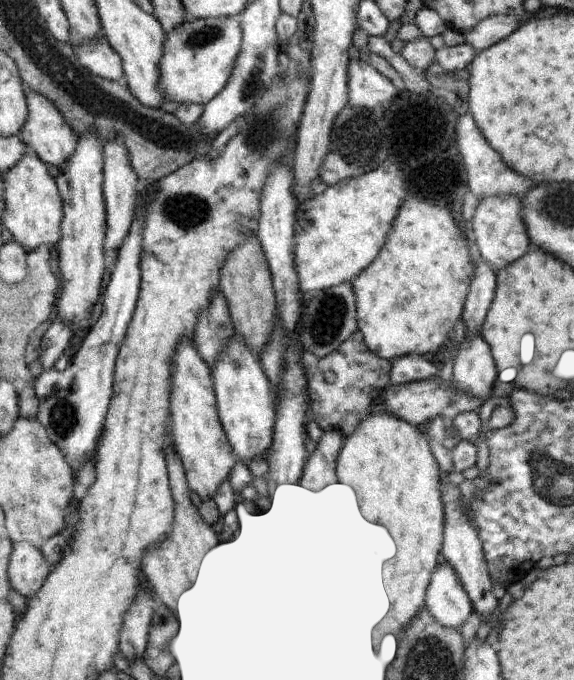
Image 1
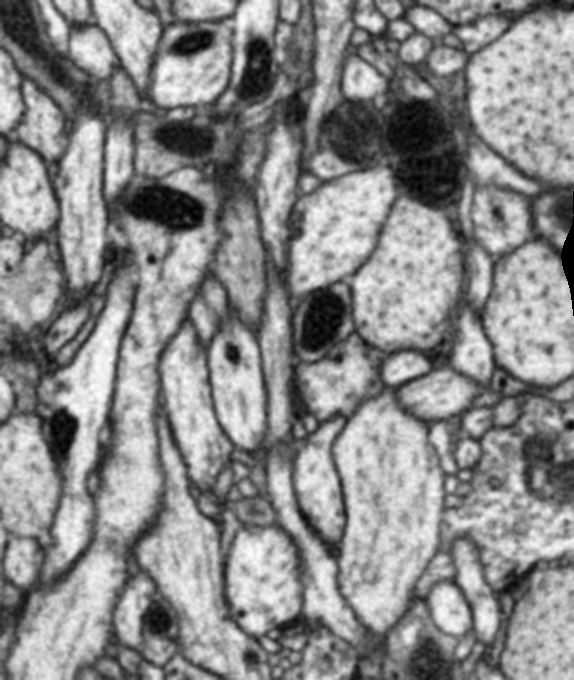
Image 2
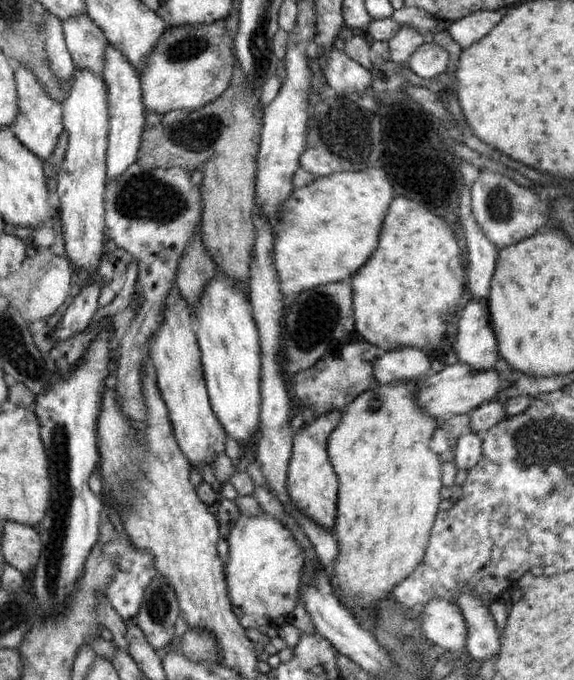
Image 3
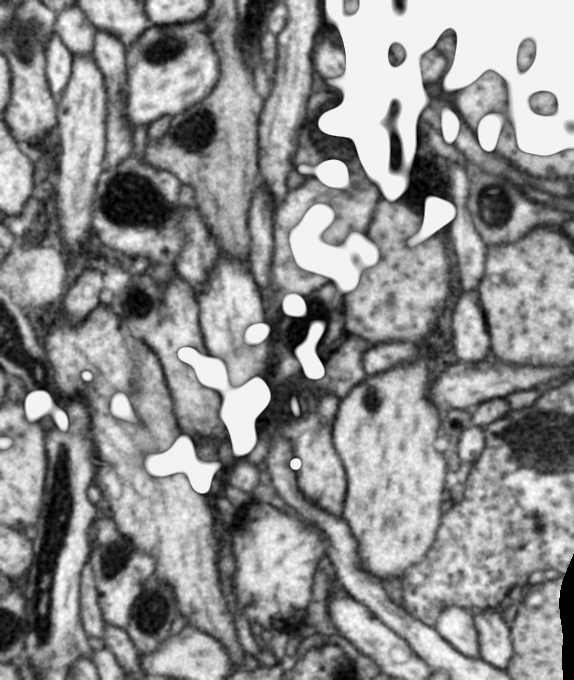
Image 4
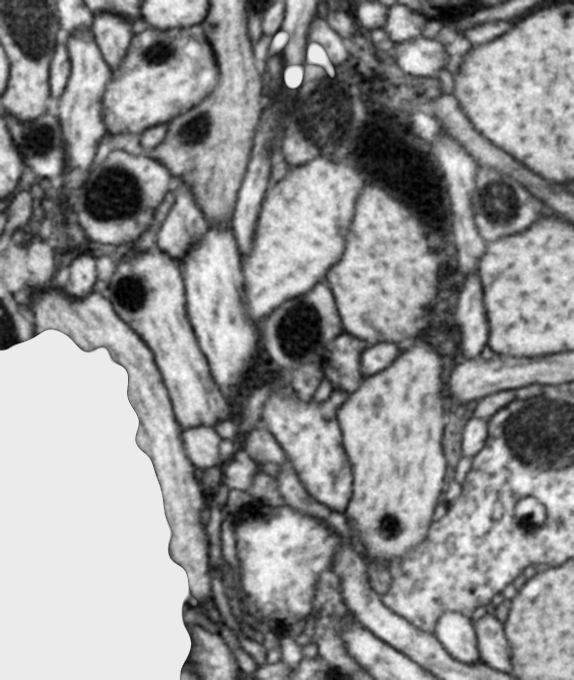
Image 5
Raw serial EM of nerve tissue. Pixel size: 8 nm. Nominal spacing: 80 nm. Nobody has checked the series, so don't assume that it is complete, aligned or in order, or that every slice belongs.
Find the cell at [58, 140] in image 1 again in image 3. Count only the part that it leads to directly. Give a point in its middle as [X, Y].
[41, 121]

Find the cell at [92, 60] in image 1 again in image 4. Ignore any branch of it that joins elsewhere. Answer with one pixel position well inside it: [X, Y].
[77, 32]

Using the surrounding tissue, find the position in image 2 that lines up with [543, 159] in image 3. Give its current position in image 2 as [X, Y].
[543, 163]

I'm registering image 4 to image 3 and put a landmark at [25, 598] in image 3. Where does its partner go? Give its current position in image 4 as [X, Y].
[16, 613]

